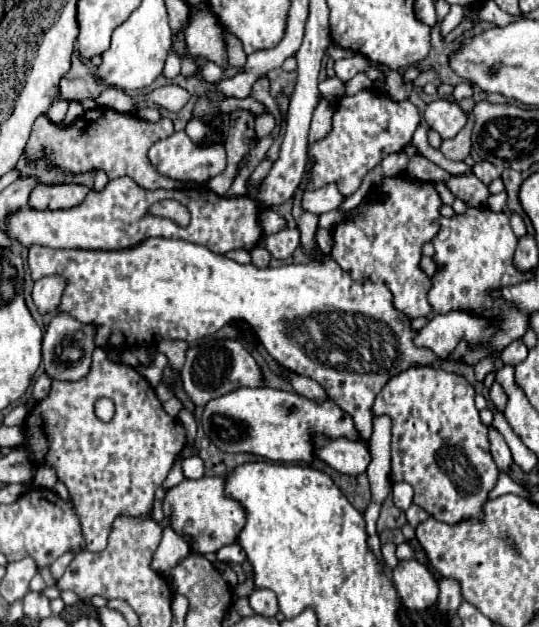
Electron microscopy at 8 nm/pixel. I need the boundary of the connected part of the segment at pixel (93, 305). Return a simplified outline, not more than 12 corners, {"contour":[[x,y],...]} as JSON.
{"contour":[[157,237],[31,245],[105,349],[247,321],[371,437],[385,383],[439,361],[385,283]]}

